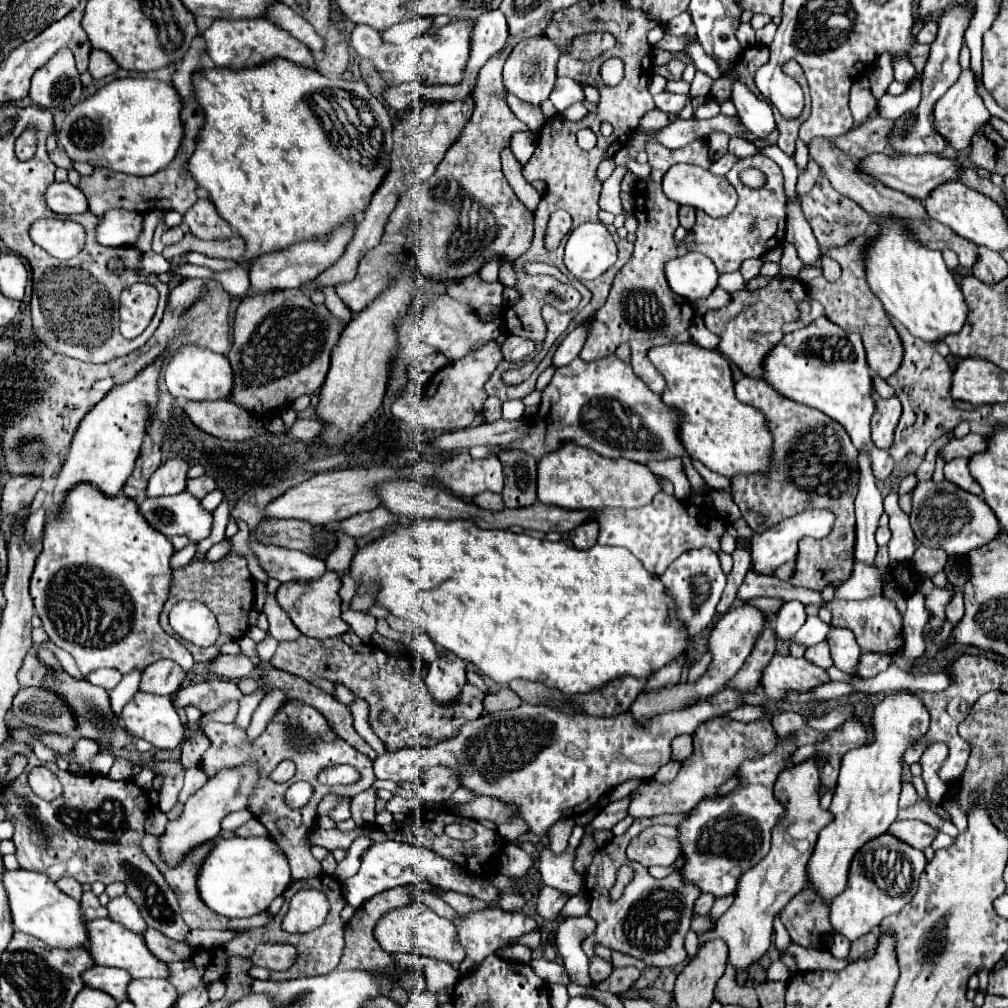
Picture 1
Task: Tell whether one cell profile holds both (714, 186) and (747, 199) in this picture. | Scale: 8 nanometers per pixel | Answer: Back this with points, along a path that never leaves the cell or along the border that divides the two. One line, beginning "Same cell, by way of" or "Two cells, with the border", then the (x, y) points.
Two cells, with the border (697, 210), (701, 209), (713, 218), (729, 215), (734, 210), (738, 194), (735, 192), (734, 187), (728, 183), (725, 176)

